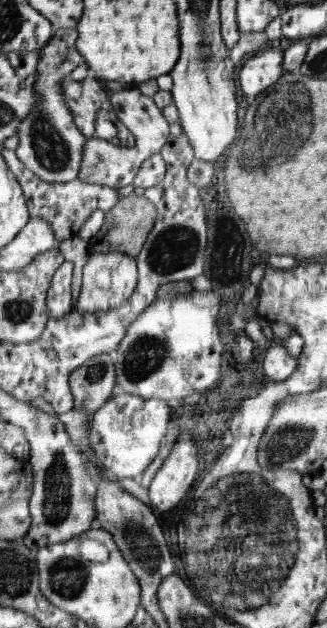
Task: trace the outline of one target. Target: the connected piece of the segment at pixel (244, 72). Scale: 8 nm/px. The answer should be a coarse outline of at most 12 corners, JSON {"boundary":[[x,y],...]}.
{"boundary":[[263,52],[240,69],[245,96],[257,96],[285,73],[281,52]]}

